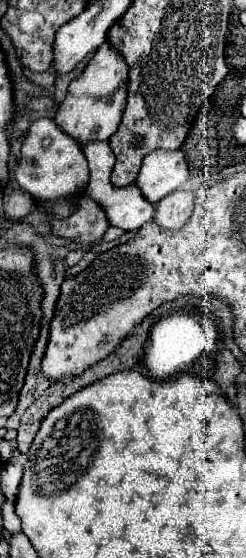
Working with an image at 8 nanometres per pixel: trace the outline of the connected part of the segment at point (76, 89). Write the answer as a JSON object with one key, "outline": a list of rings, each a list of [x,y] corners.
{"outline":[[[105,42],[89,60],[89,66],[83,70],[83,74],[69,84],[69,92],[55,114],[55,124],[79,146],[83,146],[85,142],[109,140],[123,116],[127,96],[127,72],[129,66],[123,56]]]}

